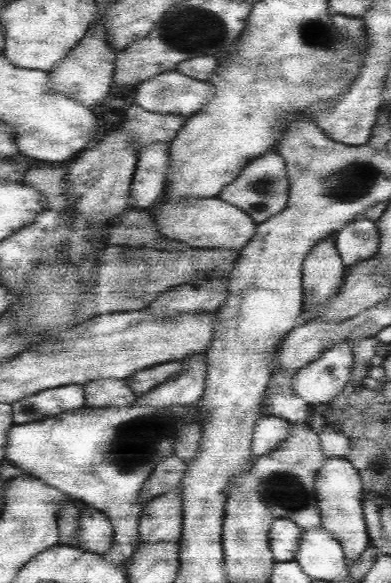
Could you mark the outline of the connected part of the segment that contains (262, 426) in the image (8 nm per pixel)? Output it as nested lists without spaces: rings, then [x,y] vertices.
[[[259,416],[253,428],[253,454],[267,456],[279,448],[283,440],[287,440],[291,432],[291,422],[275,416]]]

